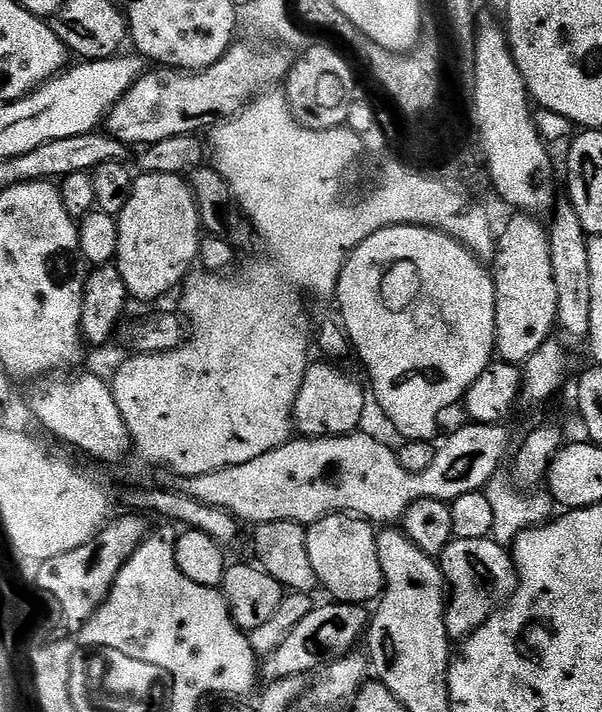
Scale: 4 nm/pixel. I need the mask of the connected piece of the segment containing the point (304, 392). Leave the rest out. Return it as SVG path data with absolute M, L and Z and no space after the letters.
M316 362L309 363L308 369L306 370L306 374L304 375L304 381L302 382L302 386L298 390L298 398L296 399L296 405L294 406L294 410L292 411L292 418L294 421L294 428L297 433L301 437L311 438L314 436L346 436L349 432L357 431L361 427L360 424L364 420L364 392L366 396L366 388L363 383L359 384L358 381L355 380L352 376L347 376L346 373L343 372L343 367L337 366L332 362L323 362L324 364L316 364Z

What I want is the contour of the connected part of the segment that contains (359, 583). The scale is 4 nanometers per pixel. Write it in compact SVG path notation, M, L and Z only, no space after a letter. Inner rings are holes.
M351 514L324 516L318 522L307 525L306 554L310 554L310 562L314 565L314 574L319 587L325 588L332 595L329 597L333 601L368 606L368 603L371 605L383 593L384 575L382 574L382 562L378 562L376 533L377 529L369 521L361 520L360 517Z

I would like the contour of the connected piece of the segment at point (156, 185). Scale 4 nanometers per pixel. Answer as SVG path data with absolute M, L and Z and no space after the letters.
M145 172L132 182L132 193L120 211L118 250L114 267L126 282L129 297L156 300L171 288L179 289L197 263L202 227L196 195L184 176Z

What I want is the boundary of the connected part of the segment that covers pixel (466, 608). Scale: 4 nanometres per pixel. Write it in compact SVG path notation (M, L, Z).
M453 538L438 557L446 585L444 625L449 637L466 638L485 623L498 605L507 600L516 588L516 563L507 547L495 544L495 539L457 540Z

